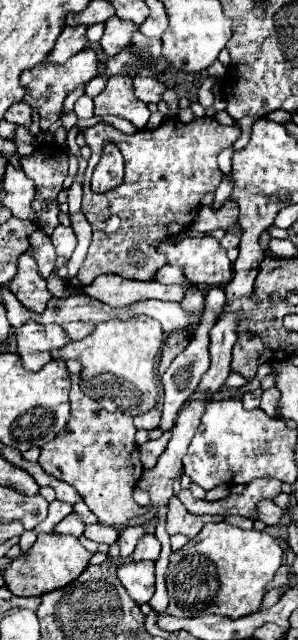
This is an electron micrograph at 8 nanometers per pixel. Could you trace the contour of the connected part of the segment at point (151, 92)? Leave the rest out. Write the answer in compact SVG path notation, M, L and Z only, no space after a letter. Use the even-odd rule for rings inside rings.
M133 78L133 86L135 86L135 96L145 104L161 102L161 96L165 92L165 84L153 78Z

